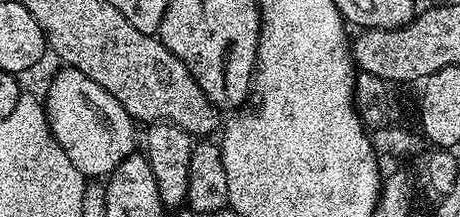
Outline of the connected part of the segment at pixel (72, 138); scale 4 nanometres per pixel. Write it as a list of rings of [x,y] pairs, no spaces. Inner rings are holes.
[[[62,66],[59,69],[59,72],[50,80],[50,89],[46,92],[46,98],[44,96],[46,119],[49,120],[53,140],[63,148],[69,161],[80,170],[84,177],[109,177],[110,173],[116,170],[116,166],[124,162],[124,158],[135,155],[134,127],[136,127],[136,121],[124,106],[120,106],[120,102],[116,102],[116,98],[112,98],[112,94],[108,94],[108,90],[104,90],[104,86],[96,86],[92,78],[80,74],[80,70],[75,68]]]

